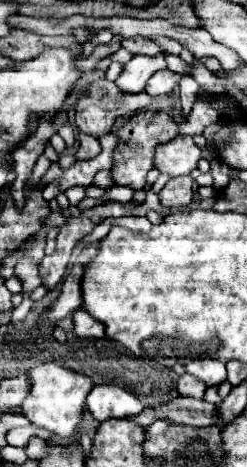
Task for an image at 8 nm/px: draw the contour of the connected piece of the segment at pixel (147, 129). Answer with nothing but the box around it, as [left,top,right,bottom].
[112,114,170,190]

